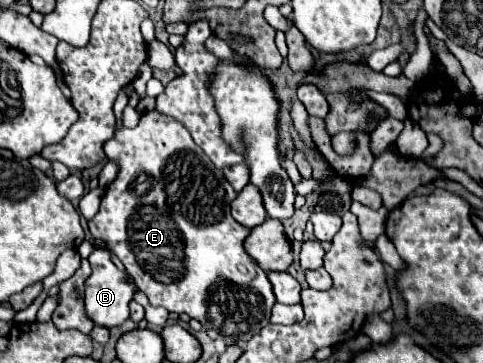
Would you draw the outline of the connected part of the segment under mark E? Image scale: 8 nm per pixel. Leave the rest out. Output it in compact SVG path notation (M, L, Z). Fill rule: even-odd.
M153 109L141 117L137 127L119 129L113 139L105 141L103 150L106 157L119 165L119 173L107 187L97 215L89 221L91 235L109 243L109 249L119 257L153 307L187 313L203 325L211 339L223 337L227 345L245 343L259 333L269 323L275 303L271 283L267 273L243 249L249 229L239 225L229 211L237 193L223 171L215 169L209 157L195 145L191 133L173 117L161 117Z

